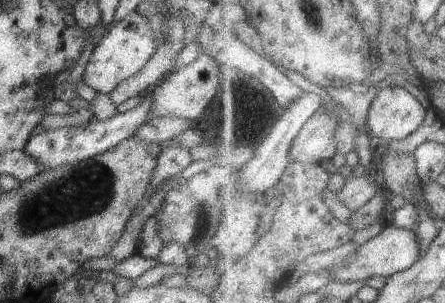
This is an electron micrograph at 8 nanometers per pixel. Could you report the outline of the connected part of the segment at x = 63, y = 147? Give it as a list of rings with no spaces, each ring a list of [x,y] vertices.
[[[145,94],[142,101],[134,109],[119,113],[108,121],[97,121],[93,119],[88,125],[81,127],[62,127],[56,130],[46,130],[40,135],[32,136],[28,143],[24,145],[24,153],[32,155],[32,159],[36,159],[42,167],[54,168],[70,164],[78,164],[85,160],[90,160],[98,154],[105,153],[108,149],[112,149],[114,145],[118,145],[120,141],[129,139],[134,136],[136,129],[148,121],[151,117],[152,99]]]

